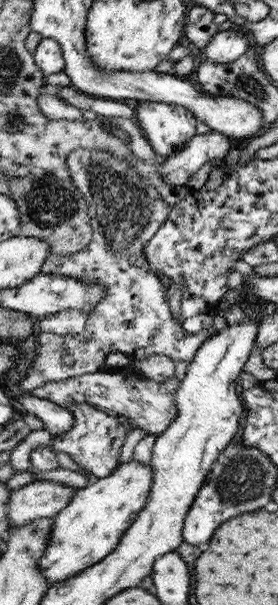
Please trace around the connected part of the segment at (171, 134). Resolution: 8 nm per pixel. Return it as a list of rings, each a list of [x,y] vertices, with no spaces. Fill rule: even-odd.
[[[139,101],[136,119],[154,152],[164,158],[176,155],[197,135],[197,117],[180,105]]]

